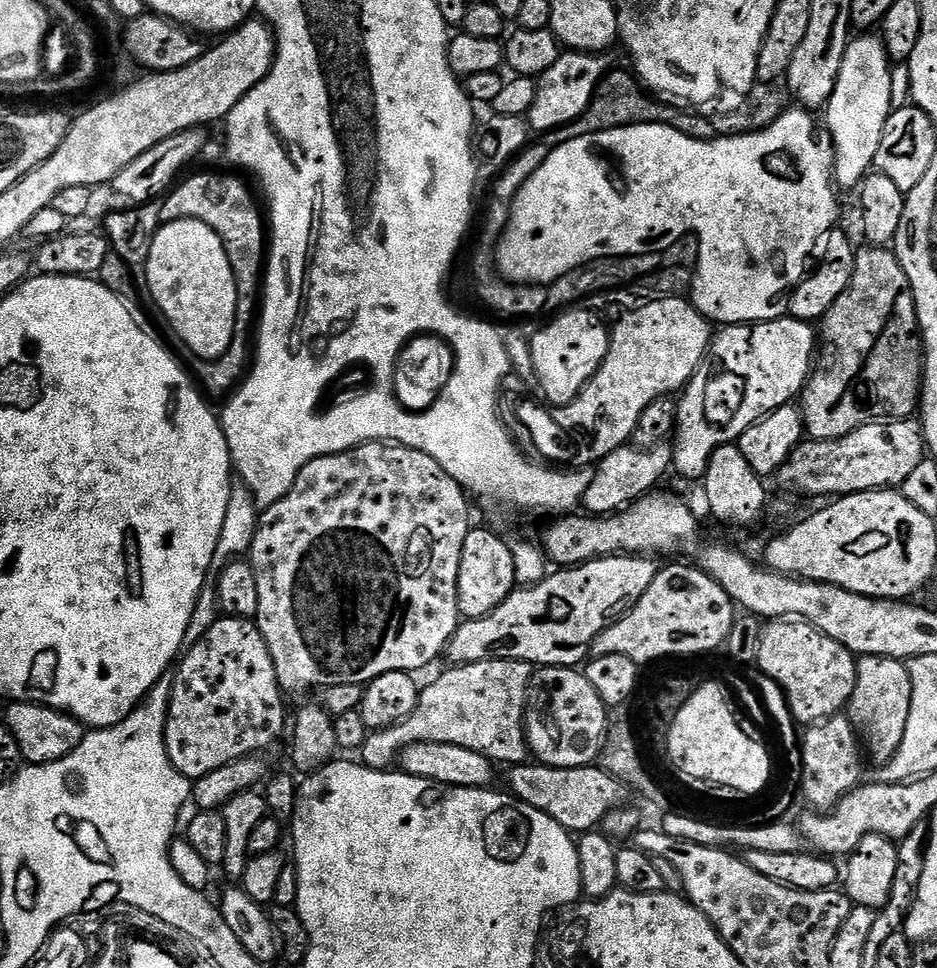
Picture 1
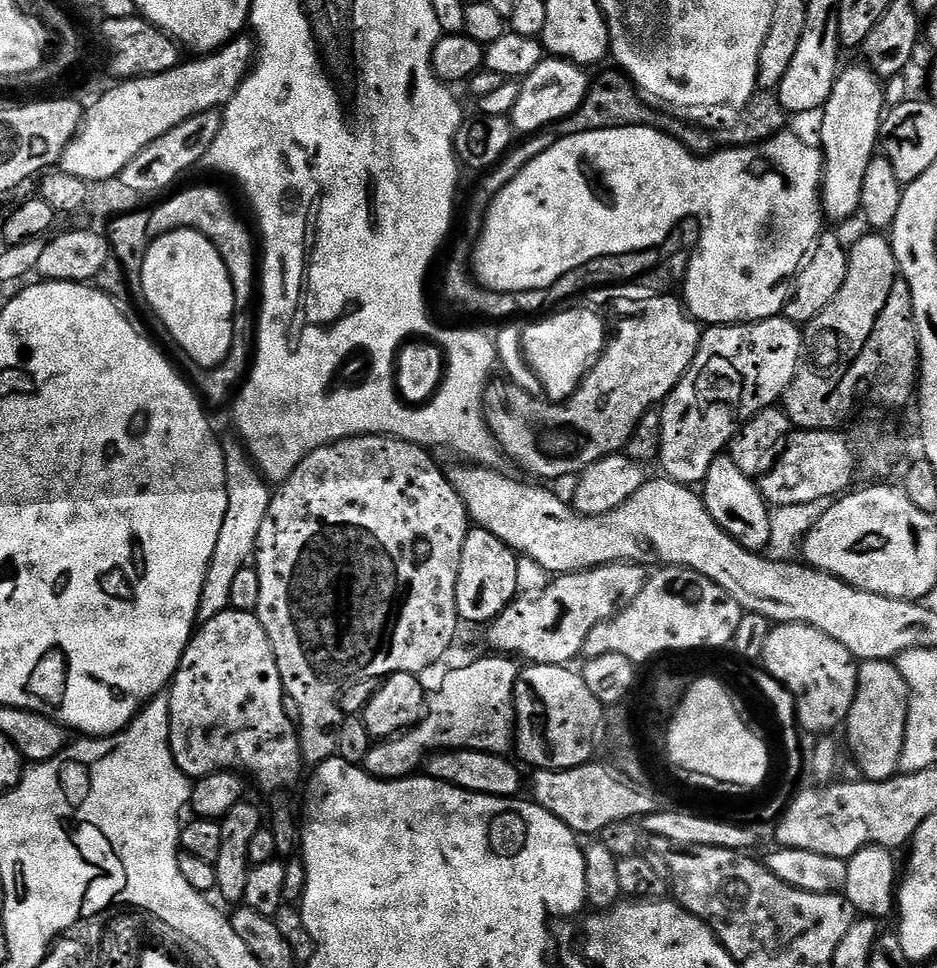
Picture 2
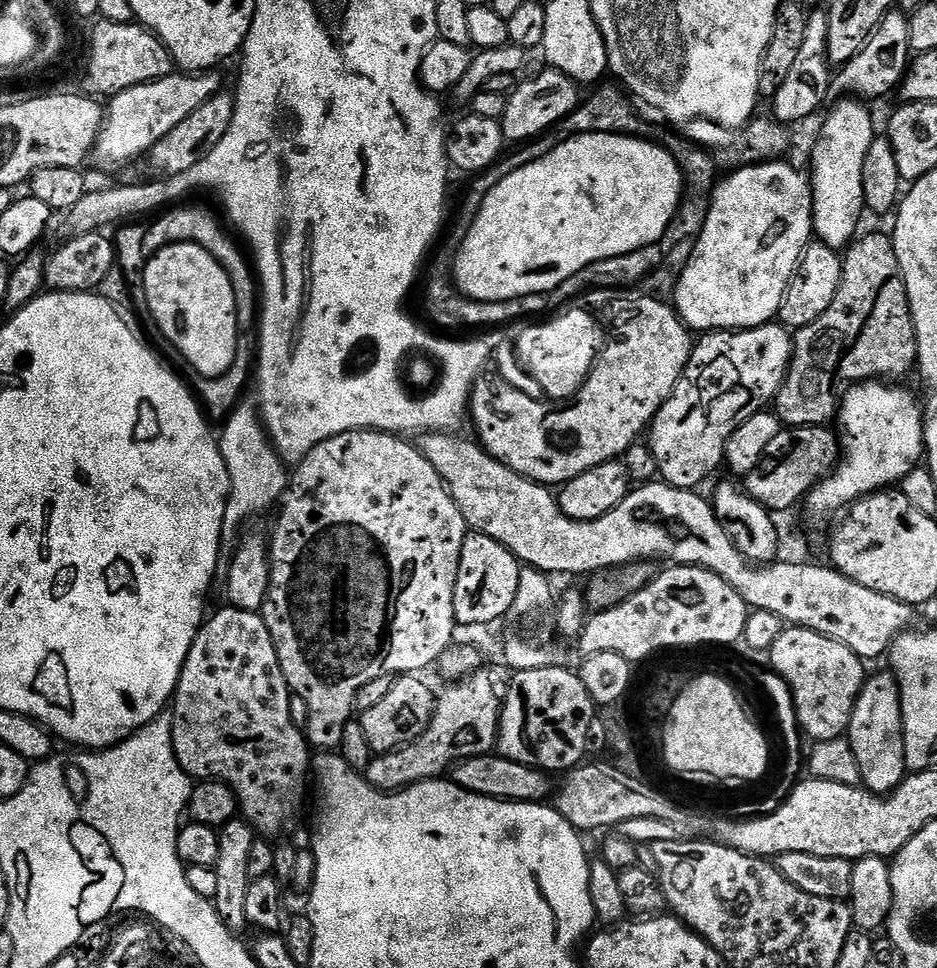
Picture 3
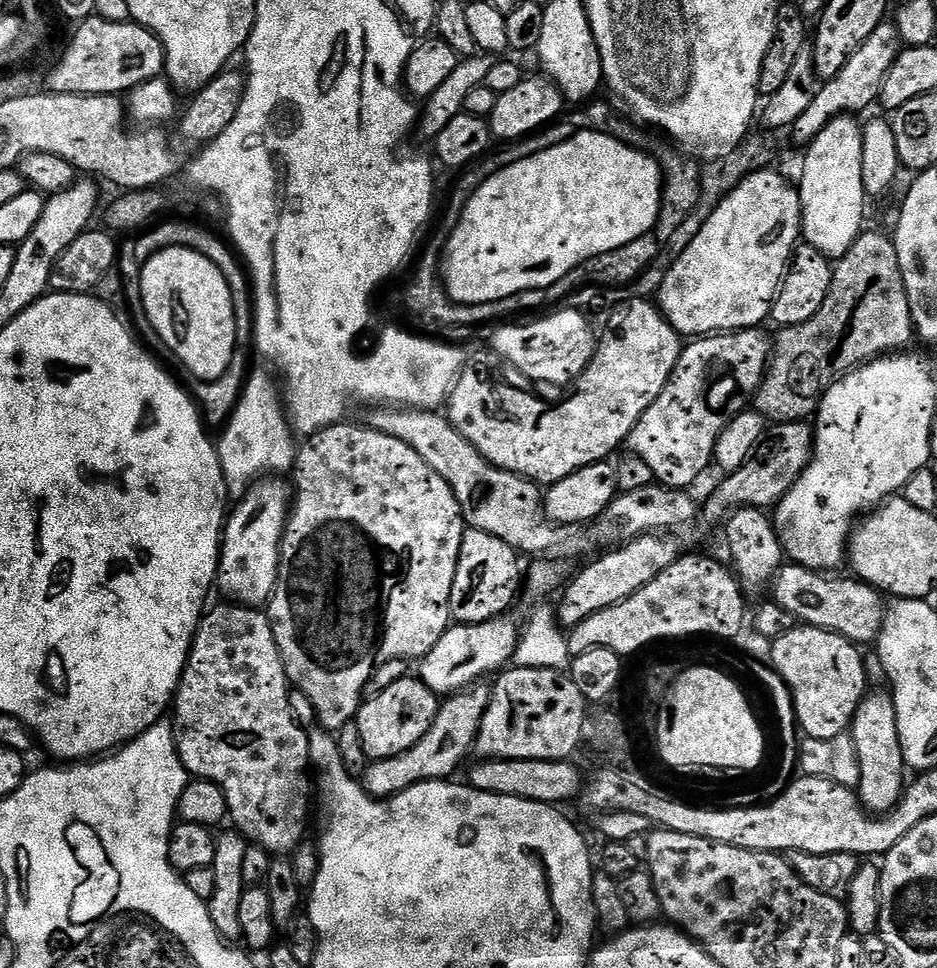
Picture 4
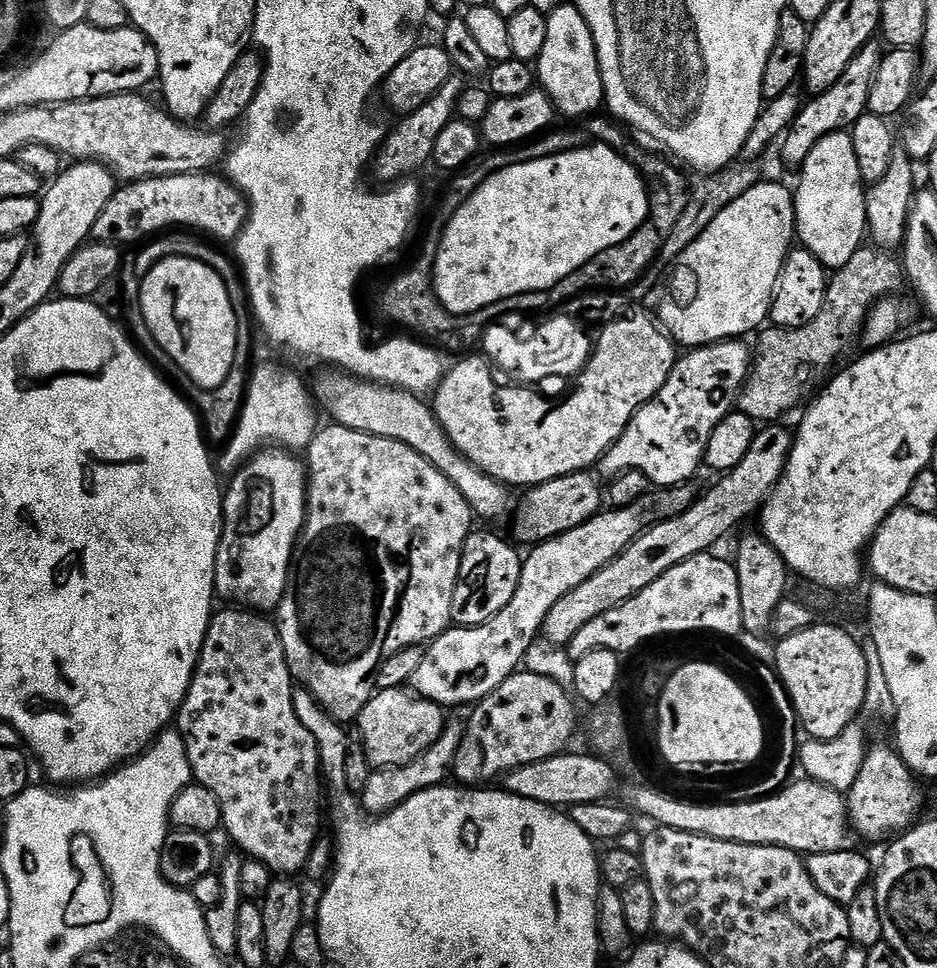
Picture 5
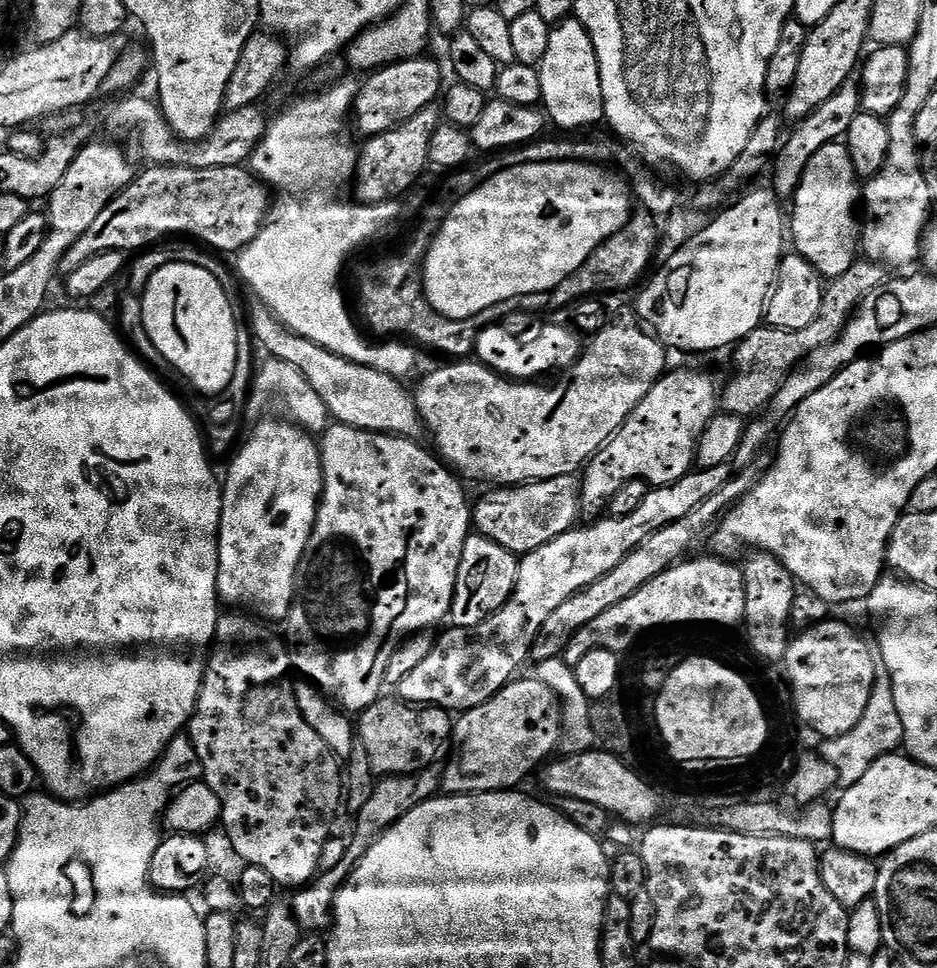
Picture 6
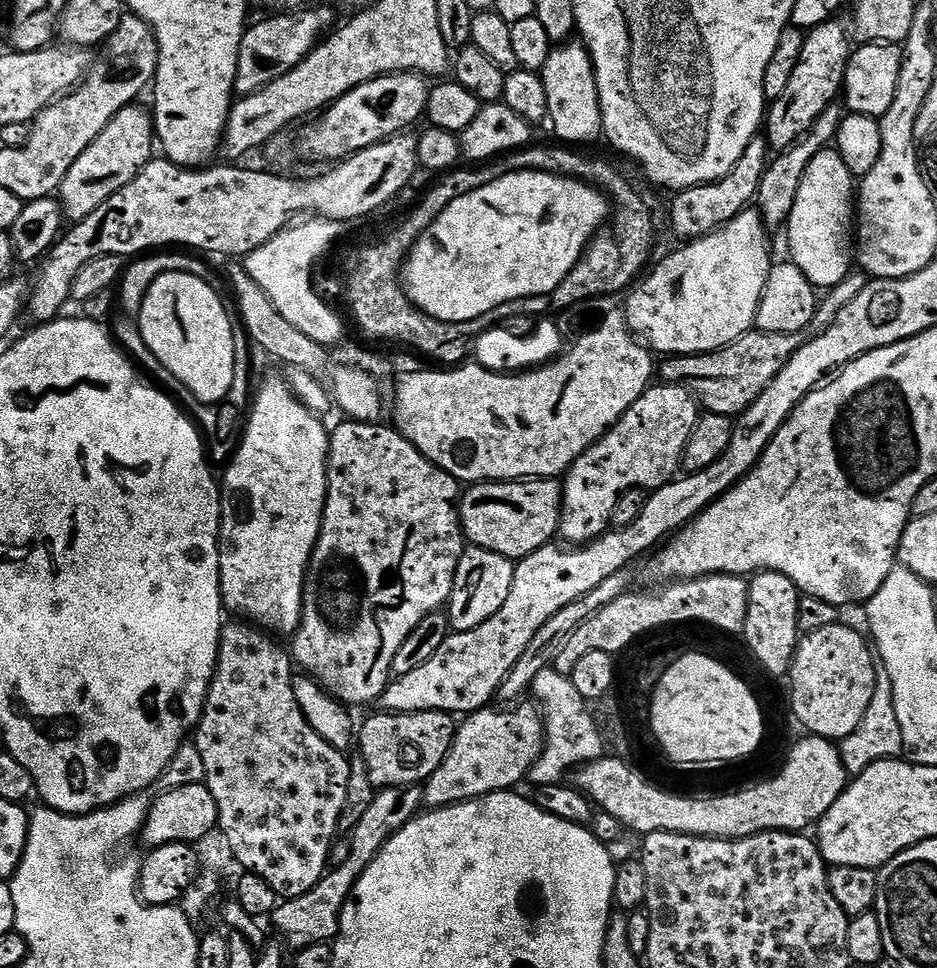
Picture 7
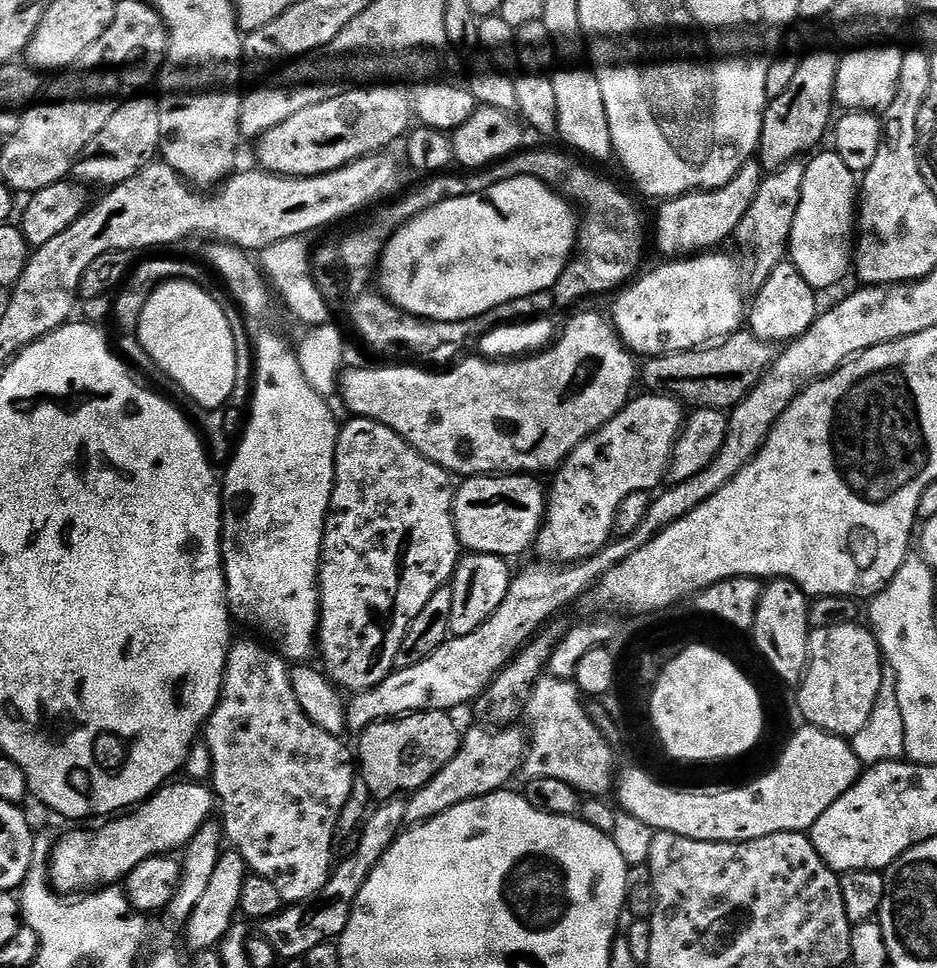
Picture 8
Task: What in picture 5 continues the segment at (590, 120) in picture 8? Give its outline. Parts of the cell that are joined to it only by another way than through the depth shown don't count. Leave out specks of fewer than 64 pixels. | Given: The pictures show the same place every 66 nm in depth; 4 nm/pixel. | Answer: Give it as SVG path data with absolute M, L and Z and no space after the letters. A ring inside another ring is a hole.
M566 2L547 13L546 42L542 45L540 59L535 61L534 72L539 87L552 99L553 109L564 116L588 116L605 107L602 70L598 50L590 34L586 18L582 18L575 3Z

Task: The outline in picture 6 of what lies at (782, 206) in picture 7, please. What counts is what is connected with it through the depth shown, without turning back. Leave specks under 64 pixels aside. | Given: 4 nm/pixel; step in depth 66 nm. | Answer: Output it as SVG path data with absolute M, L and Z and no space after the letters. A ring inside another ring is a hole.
M853 78L845 82L842 86L838 86L838 90L834 90L834 95L826 102L822 102L822 106L818 106L818 110L814 110L814 114L810 114L805 120L799 121L795 125L796 128L792 133L787 133L786 139L781 143L771 165L772 172L771 191L777 197L787 198L795 197L798 186L802 182L802 174L806 174L806 166L810 162L810 158L814 158L814 154L818 154L818 150L822 150L822 146L827 144L835 144L850 130L850 122L854 122L854 118L862 111L860 107L860 82L859 79Z

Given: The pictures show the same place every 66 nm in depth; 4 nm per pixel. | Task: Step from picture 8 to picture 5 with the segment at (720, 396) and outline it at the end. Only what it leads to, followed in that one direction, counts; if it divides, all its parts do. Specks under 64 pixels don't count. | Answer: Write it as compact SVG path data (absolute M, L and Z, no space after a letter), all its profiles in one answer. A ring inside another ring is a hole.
M875 246L860 247L854 258L829 279L826 302L822 302L822 310L818 310L814 322L797 328L768 326L759 333L760 349L755 349L748 381L740 392L739 411L757 422L780 422L791 408L809 399L811 384L825 383L826 377L837 367L835 364L851 350L855 340L857 343L868 311L880 300L896 294L903 284L905 287L901 261L892 256L895 255L891 251Z

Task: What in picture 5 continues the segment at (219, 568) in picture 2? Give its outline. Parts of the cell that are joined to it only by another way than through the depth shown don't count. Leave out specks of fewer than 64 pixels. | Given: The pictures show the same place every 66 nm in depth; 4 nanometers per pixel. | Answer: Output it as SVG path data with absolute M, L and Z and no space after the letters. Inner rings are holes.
M272 364L260 365L250 380L244 406L241 405L229 435L230 442L220 460L218 458L219 471L226 476L235 475L257 452L271 446L291 452L305 451L318 431L317 409L311 403L309 391L307 394L296 375L282 375Z

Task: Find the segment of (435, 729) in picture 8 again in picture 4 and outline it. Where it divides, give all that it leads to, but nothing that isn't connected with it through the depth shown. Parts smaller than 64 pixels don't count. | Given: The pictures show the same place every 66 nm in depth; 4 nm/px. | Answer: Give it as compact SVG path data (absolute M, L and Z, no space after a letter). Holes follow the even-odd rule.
M415 675L403 676L394 686L386 686L382 694L369 696L356 711L355 723L358 734L362 734L362 746L369 761L394 758L403 752L409 752L430 730L434 718L438 714L441 701Z

